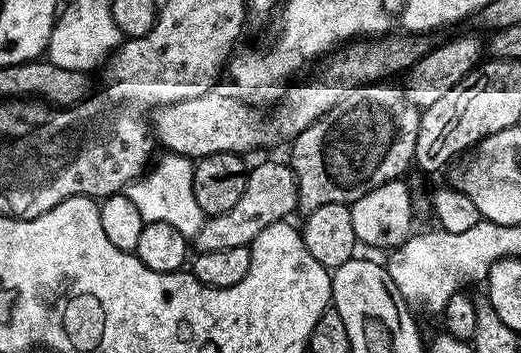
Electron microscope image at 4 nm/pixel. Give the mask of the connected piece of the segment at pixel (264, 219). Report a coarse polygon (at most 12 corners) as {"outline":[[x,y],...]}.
{"outline":[[263,161],[245,195],[195,232],[198,252],[258,242],[296,212],[290,164]]}

